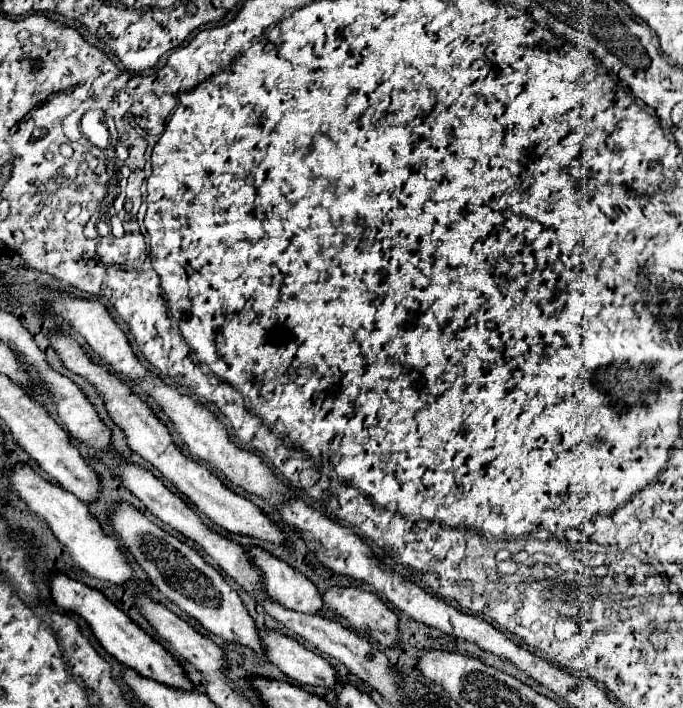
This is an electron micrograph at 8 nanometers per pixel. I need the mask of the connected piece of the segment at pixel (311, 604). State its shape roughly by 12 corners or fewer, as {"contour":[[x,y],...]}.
{"contour":[[262,548],[250,556],[272,600],[304,614],[322,610],[314,582]]}

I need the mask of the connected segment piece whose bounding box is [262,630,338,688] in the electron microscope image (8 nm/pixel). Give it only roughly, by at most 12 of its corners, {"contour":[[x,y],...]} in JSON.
{"contour":[[262,632],[266,658],[306,686],[334,688],[336,668],[300,642]]}

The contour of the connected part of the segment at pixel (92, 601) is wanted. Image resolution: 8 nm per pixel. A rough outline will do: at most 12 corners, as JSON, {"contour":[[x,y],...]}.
{"contour":[[64,574],[54,602],[80,614],[118,662],[192,690],[184,668],[102,592]]}

